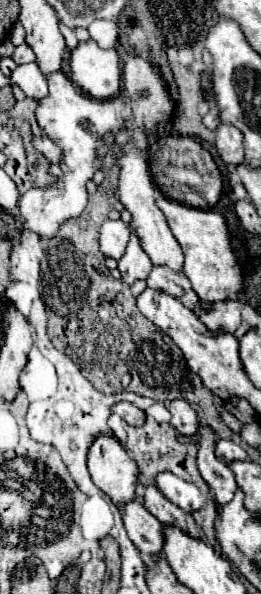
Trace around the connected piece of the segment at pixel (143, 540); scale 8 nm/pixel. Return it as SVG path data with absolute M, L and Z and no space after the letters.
M129 500L119 510L131 542L157 560L161 556L161 522L139 500Z

